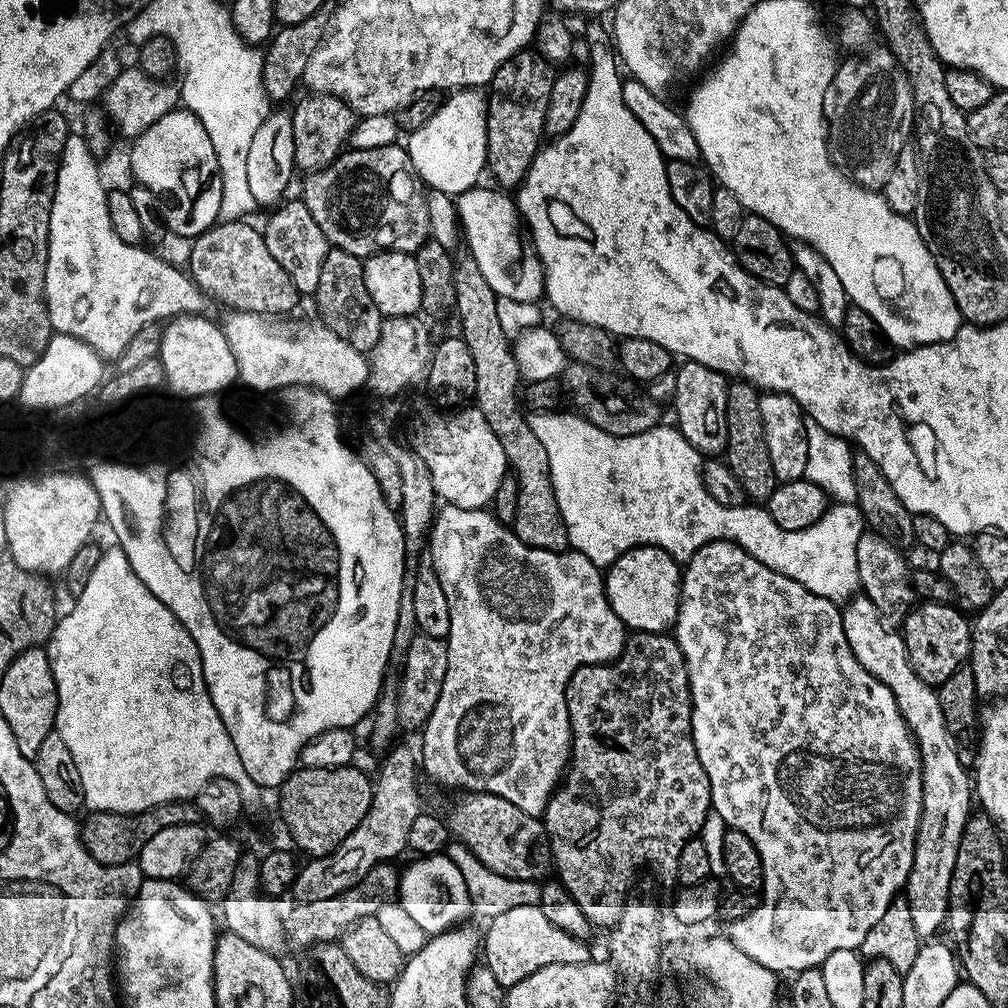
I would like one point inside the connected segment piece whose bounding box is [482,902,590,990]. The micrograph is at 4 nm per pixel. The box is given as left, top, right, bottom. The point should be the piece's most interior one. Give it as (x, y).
(520, 940)

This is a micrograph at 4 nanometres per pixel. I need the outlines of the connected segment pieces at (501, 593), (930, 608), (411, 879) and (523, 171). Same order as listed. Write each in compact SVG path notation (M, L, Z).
M444 506L435 513L427 537L426 546L432 554L430 563L436 572L442 591L446 594L446 602L450 608L450 630L446 637L448 646L448 669L446 682L442 682L442 694L438 694L438 706L430 714L422 729L424 745L418 748L418 756L422 761L422 772L432 780L445 784L448 788L464 788L465 793L489 792L498 798L506 798L506 802L514 802L518 810L526 810L526 814L540 818L544 815L544 807L564 779L564 773L570 764L572 754L572 727L566 702L566 686L570 678L579 668L587 664L610 664L623 654L626 643L624 624L614 614L604 593L604 576L601 569L596 567L590 558L581 552L565 550L550 552L526 546L511 527L500 524L491 511L483 508L454 508Z
M917 603L904 619L902 635L914 674L922 682L939 686L969 659L972 650L972 625L969 617L959 607L948 604Z
M446 854L421 856L413 859L413 864L400 873L400 891L398 899L406 911L418 921L418 926L429 934L447 932L465 923L472 912L473 893L468 890L468 883L458 870L458 866Z
M523 50L498 66L486 92L488 117L486 118L487 171L504 190L515 190L526 178L532 160L545 139L544 119L550 102L553 65L532 50Z

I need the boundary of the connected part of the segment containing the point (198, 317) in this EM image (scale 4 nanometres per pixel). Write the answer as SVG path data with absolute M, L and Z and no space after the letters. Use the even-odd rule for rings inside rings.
M204 314L173 316L163 325L158 359L164 367L167 387L184 396L212 396L215 392L224 392L232 383L237 383L240 375L223 327L206 317Z

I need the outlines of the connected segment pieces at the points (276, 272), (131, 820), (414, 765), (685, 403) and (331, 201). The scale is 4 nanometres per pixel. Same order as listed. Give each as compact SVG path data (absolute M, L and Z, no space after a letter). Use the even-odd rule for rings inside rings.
M244 220L217 222L191 241L187 271L193 284L205 297L221 300L226 308L238 312L288 314L296 304L298 293L290 274L274 262L266 250L263 231Z
M171 800L165 804L159 804L153 808L148 808L139 815L129 814L127 812L88 812L85 815L83 824L79 825L80 841L82 846L99 864L130 864L139 857L142 846L158 834L158 830L166 830L170 826L182 826L183 824L200 824L202 817L195 803L186 800Z
M397 743L395 746L387 749L384 761L380 764L380 773L374 776L374 787L372 790L372 801L370 810L366 810L366 818L356 827L351 834L338 845L335 852L330 856L317 856L307 861L308 865L301 867L296 873L296 881L293 882L290 892L296 895L297 901L308 903L318 902L318 898L334 898L342 890L354 886L375 864L395 861L396 855L407 849L406 834L410 834L410 826L414 818L418 818L422 811L420 805L420 788L416 785L416 772L418 776L418 756L415 751L412 752L406 745Z
M684 360L681 368L675 369L676 389L671 400L671 407L676 407L675 427L698 450L701 457L716 458L728 447L726 434L726 398L728 397L729 377L718 370L710 370L710 366L702 366L702 362Z
M399 143L378 146L374 150L341 151L340 155L317 172L303 177L302 199L310 218L318 222L322 234L326 234L329 245L341 248L350 254L367 258L374 252L407 252L414 254L430 239L425 193L416 189L418 177L412 170L407 147Z

